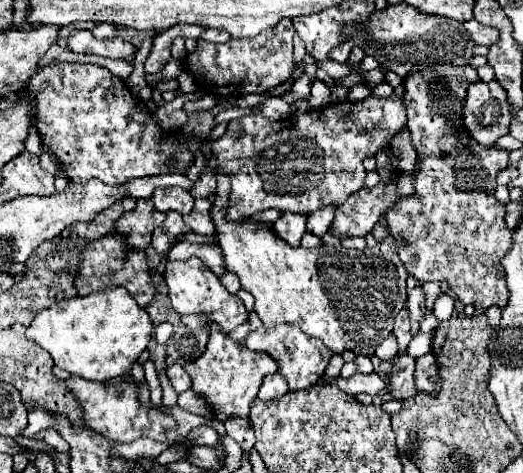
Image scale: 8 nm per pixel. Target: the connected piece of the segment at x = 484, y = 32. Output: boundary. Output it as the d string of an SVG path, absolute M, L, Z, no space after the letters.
M475 19L465 23L465 31L475 45L491 45L491 43L495 43L495 39L499 39L499 33L495 31L495 27L483 27Z

